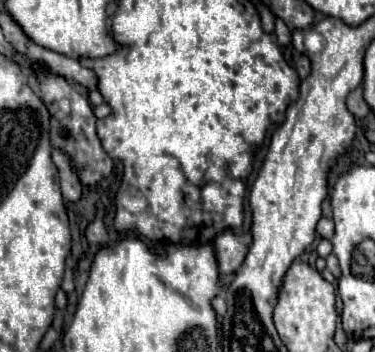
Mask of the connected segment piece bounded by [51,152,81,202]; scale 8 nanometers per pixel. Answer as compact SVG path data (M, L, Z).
M53 152L51 158L59 170L59 184L61 184L65 202L77 202L81 198L81 184L77 180L77 176L73 176L73 172L69 172L69 160L65 160L65 156L61 156L61 152Z

